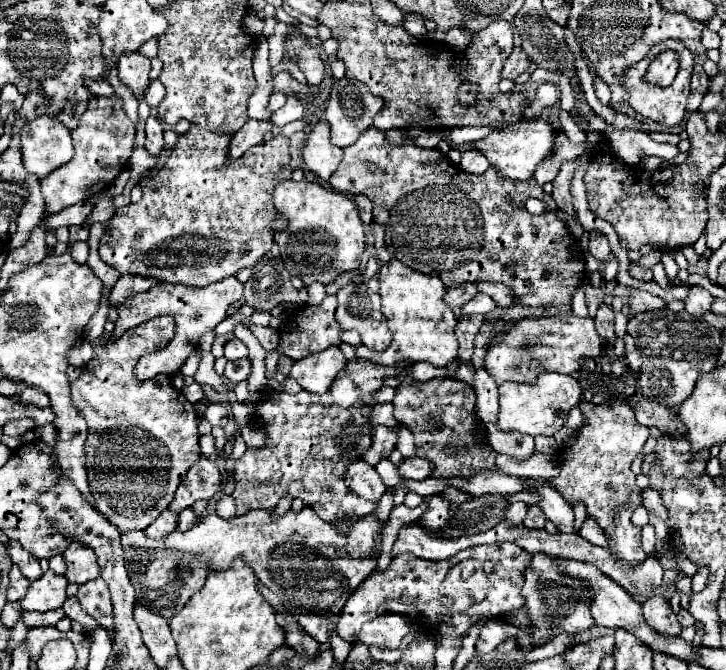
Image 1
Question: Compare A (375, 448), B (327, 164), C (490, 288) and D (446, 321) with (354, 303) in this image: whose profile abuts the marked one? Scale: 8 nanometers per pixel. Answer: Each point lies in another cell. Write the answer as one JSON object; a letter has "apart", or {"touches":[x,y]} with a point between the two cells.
{"A":"apart","B":"apart","C":"apart","D":{"touches":[387,327]}}

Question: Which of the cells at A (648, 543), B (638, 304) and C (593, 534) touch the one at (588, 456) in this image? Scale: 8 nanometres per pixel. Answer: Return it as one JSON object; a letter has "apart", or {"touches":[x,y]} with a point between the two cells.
{"A":{"touches":[641,543]},"B":"apart","C":{"touches":[601,529]}}

